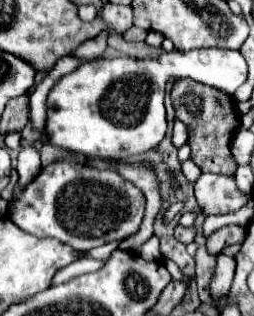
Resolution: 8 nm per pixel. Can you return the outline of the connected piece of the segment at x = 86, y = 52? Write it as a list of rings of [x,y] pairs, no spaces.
[[[105,31],[101,32],[97,37],[83,43],[79,49],[75,49],[73,55],[79,57],[79,59],[85,59],[85,61],[91,61],[95,57],[101,57],[108,46],[107,38],[108,33]]]

